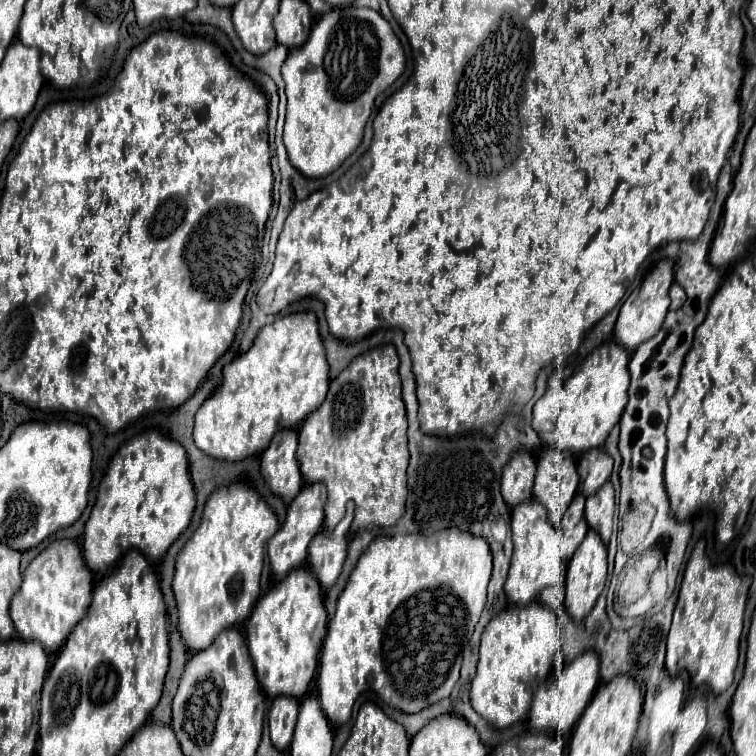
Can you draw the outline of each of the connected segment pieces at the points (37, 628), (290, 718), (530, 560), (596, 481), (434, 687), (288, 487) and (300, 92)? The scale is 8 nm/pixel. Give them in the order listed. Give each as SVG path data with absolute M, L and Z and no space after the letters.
M54 540L28 564L22 586L18 588L10 602L10 616L22 640L34 640L40 642L46 652L58 652L68 640L68 634L80 622L80 618L84 618L90 600L92 600L92 572L88 570L88 566L84 566L84 558L78 544L74 540Z
M276 698L270 714L268 714L268 728L270 728L270 740L276 750L286 750L292 742L296 716L298 716L300 702L298 698Z
M524 502L512 510L512 540L514 540L514 554L508 572L508 580L504 584L506 596L512 604L526 606L530 604L538 592L546 586L558 584L566 574L566 564L560 558L560 532L558 528L550 526L544 506L540 502Z
M604 448L588 450L578 462L580 494L592 496L610 478L610 472L612 472L612 458L604 452Z
M440 530L432 536L420 536L420 534L402 534L402 536L380 536L374 538L370 542L370 546L366 548L366 552L360 556L356 568L352 570L348 584L344 588L344 592L338 598L338 606L336 606L336 614L328 624L328 634L324 638L322 644L322 656L320 656L320 676L318 676L318 700L320 700L320 708L324 710L326 718L332 724L346 724L352 716L352 708L356 698L370 686L376 694L380 694L380 698L396 708L402 710L406 714L416 714L444 698L450 696L454 684L458 682L460 676L460 662L462 662L462 652L468 646L468 640L472 638L474 626L484 610L486 604L486 586L490 580L490 572L492 572L492 554L488 550L488 542L484 542L484 538L476 538L472 534L464 534L462 530Z
M280 430L272 438L270 446L260 458L260 472L272 490L274 496L280 496L284 504L290 504L292 498L302 490L302 474L296 460L298 436L294 430Z
M348 6L336 8L324 14L312 28L312 34L300 50L290 50L282 66L286 82L286 122L284 144L288 158L296 170L308 178L320 178L334 172L362 142L364 126L370 118L376 96L386 90L404 72L404 50L392 26L376 12L368 8Z

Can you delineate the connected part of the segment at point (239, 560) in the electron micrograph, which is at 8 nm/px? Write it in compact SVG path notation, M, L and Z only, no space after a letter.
M236 482L236 486L216 490L208 498L200 526L178 552L172 582L178 610L176 630L188 652L206 650L220 630L240 626L250 616L260 596L264 548L276 534L276 526L276 514L248 484Z

